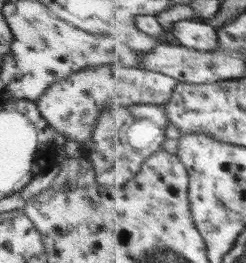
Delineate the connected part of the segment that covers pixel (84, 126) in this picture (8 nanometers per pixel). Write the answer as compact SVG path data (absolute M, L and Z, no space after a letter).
M117 62L73 72L51 84L35 102L39 115L55 132L83 146L103 108L141 104L166 105L174 97L179 84L180 80L170 75L141 70L139 67L123 67Z

